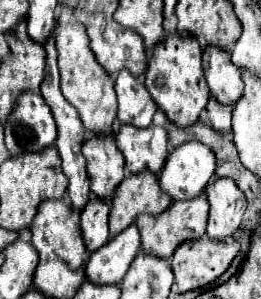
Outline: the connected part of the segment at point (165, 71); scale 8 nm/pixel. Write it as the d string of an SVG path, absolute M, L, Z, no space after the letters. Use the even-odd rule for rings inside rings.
M167 35L163 43L159 43L149 59L149 67L145 71L145 87L151 93L157 107L169 117L169 121L177 127L189 127L197 123L201 111L209 101L209 87L205 87L203 67L201 67L201 45L197 39L183 39L181 35ZM163 77L163 85L157 87L155 79Z

